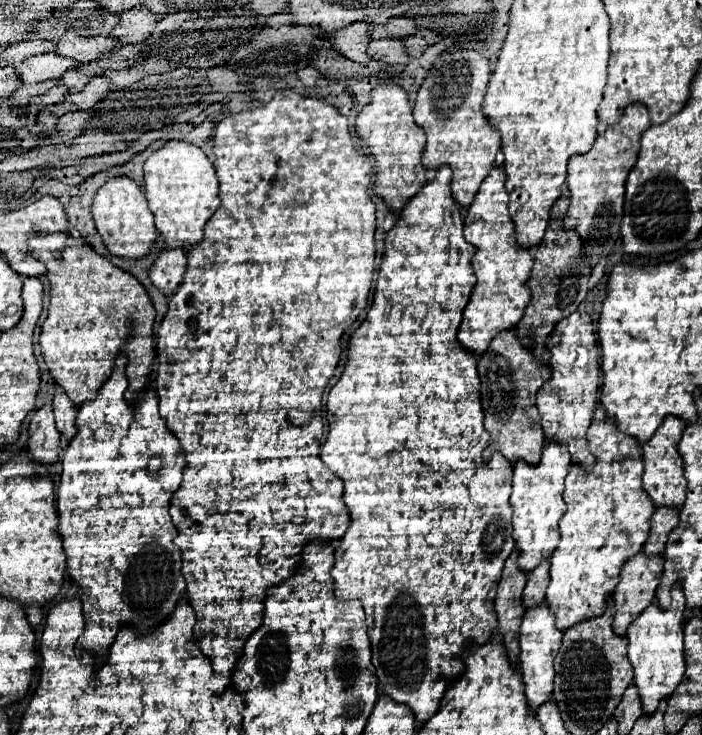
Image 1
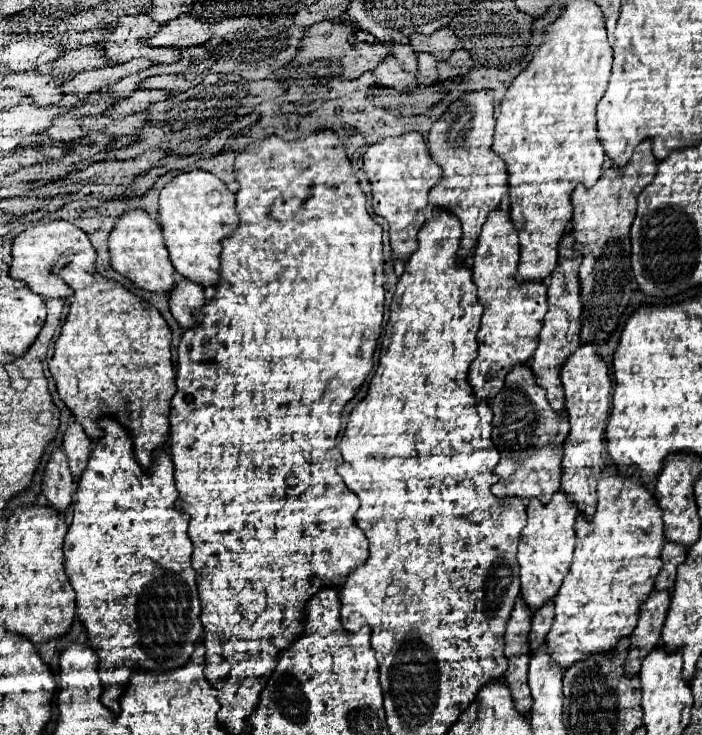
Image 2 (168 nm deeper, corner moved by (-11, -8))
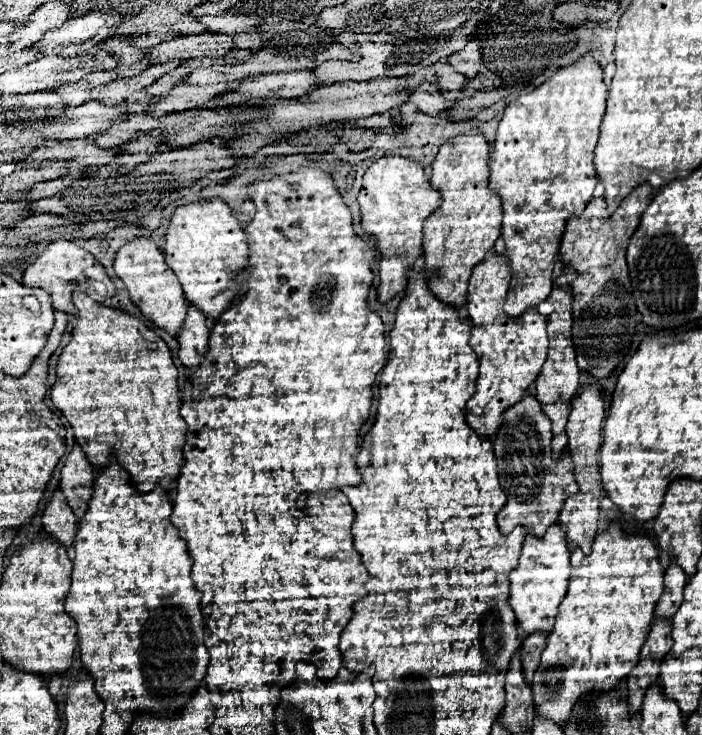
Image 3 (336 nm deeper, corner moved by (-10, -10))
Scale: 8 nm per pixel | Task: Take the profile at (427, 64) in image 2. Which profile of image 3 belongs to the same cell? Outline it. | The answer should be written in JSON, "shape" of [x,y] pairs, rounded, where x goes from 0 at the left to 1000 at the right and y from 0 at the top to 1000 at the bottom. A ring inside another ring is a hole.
{"shape":[[[617,87],[617,93],[623,95],[625,101],[625,112],[623,112],[623,120],[628,125],[657,125],[660,117],[662,117],[662,103],[648,98],[648,93],[642,87]]]}

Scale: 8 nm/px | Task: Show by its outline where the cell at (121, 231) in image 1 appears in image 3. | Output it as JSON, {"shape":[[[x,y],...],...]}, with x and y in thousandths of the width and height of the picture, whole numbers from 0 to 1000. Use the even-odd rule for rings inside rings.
{"shape":[[[204,324],[175,332],[175,337],[167,343],[164,351],[164,373],[175,381],[189,414],[201,422],[209,438],[252,460],[261,446],[261,435],[269,414],[264,408],[252,376],[235,359],[229,340],[215,327],[204,327]]]}

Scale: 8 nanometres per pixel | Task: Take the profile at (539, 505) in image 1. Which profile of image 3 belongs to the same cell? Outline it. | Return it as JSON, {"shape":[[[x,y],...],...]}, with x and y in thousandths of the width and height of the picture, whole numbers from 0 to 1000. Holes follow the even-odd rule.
{"shape":[[[791,713],[791,718],[782,718],[774,735],[762,735],[762,729],[748,729],[739,767],[725,781],[725,792],[728,792],[725,822],[734,830],[739,854],[748,863],[759,863],[759,860],[782,863],[788,857],[793,827],[802,819],[808,805],[811,781],[813,781],[811,740],[805,732],[805,718],[799,713]]]}

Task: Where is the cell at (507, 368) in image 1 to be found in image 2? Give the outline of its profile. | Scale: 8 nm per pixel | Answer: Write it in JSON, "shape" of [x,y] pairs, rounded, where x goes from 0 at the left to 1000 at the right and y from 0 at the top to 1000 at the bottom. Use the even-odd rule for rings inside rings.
{"shape":[[[735,495],[718,517],[718,528],[701,541],[698,547],[704,558],[704,571],[701,571],[701,601],[712,612],[712,629],[707,634],[707,645],[718,656],[738,656],[738,659],[766,659],[766,680],[781,683],[792,667],[798,667],[798,648],[801,648],[801,634],[798,634],[798,604],[789,599],[792,593],[806,593],[806,580],[809,580],[809,563],[806,561],[792,561],[778,544],[778,531],[764,522],[764,512],[752,495]]]}

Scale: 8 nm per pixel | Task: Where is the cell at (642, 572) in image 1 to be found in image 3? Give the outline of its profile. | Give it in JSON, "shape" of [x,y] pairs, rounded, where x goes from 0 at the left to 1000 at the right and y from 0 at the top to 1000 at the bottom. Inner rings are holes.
{"shape":[[[896,922],[893,933],[896,933],[896,950],[893,950],[893,955],[896,955],[896,969],[899,969],[899,974],[902,974],[905,969],[913,966],[913,958],[916,958],[916,939],[910,936],[910,931],[907,931],[905,922]]]}

